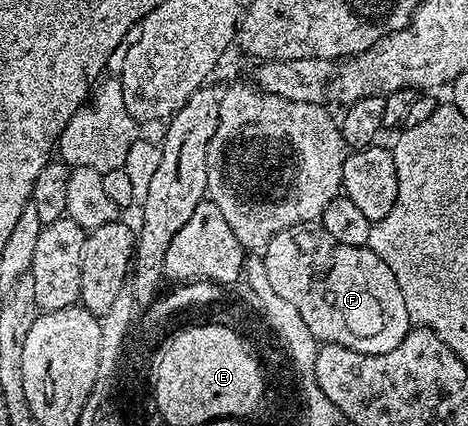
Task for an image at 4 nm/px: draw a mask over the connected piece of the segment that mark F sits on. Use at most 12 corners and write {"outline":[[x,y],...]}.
{"outline":[[321,225],[276,233],[272,289],[319,344],[392,353],[412,324],[392,269]]}

